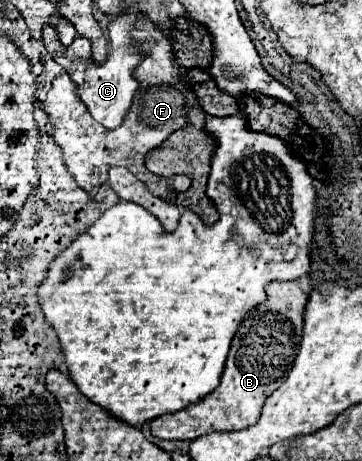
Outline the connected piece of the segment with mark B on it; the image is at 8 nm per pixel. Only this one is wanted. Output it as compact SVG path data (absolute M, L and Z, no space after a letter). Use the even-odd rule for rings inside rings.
M272 282L266 294L268 300L246 316L240 332L232 340L220 386L180 412L170 412L152 420L150 428L154 436L164 440L194 440L216 430L242 430L258 422L264 400L286 380L292 360L298 354L302 310L308 300L298 282Z

